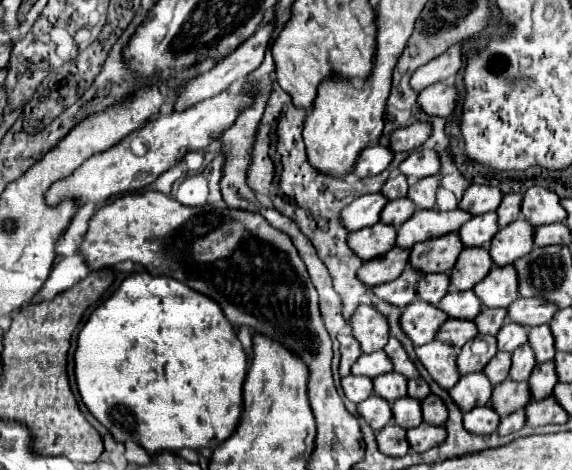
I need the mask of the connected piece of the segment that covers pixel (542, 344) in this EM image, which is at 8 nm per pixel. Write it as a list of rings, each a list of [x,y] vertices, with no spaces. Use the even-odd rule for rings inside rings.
[[[546,324],[536,326],[536,328],[532,328],[532,330],[528,332],[528,344],[530,344],[530,348],[534,350],[536,362],[546,362],[546,360],[552,360],[552,356],[556,354],[554,340],[552,340],[550,328],[548,328]]]

